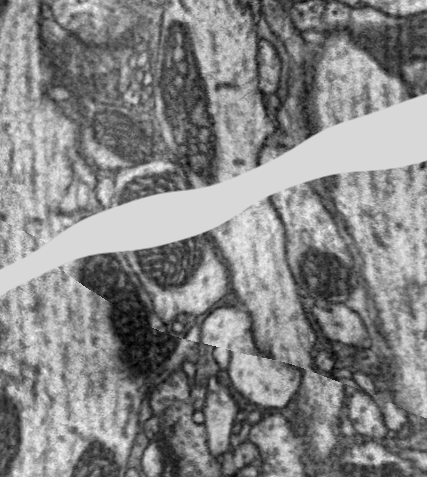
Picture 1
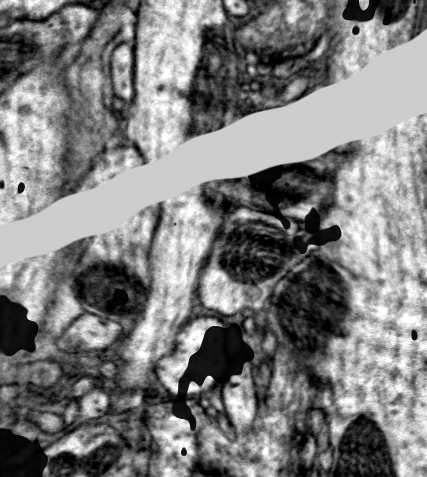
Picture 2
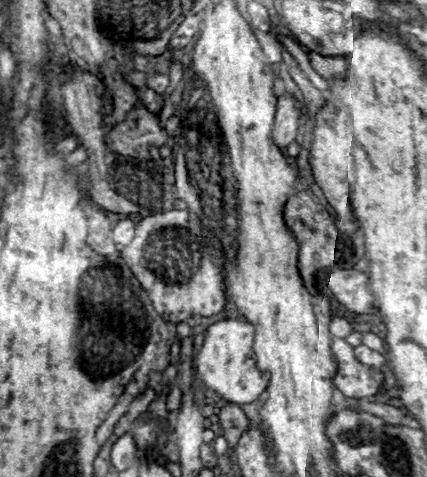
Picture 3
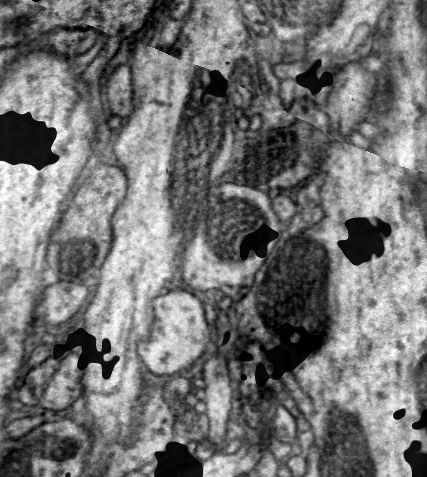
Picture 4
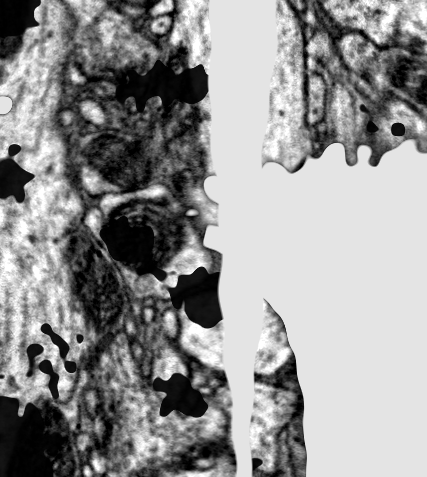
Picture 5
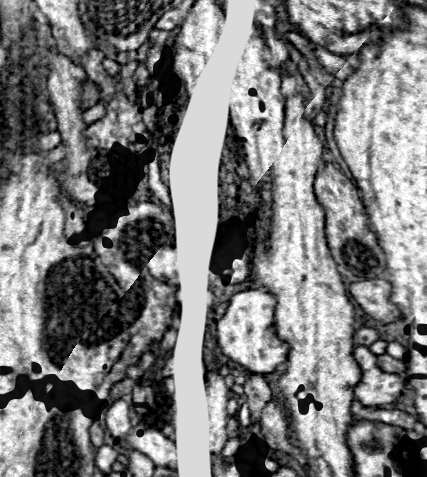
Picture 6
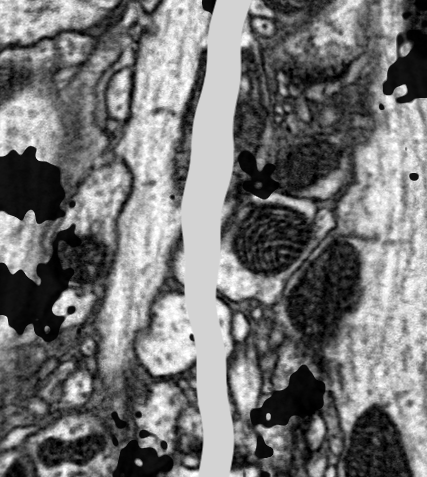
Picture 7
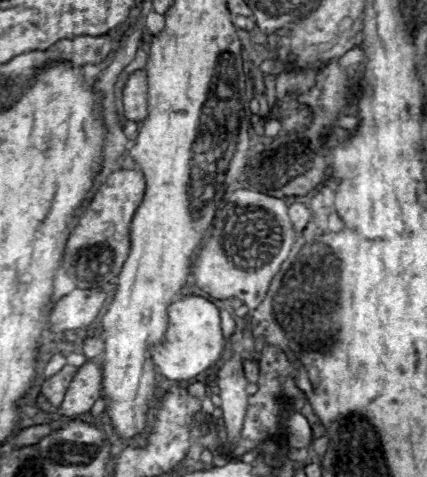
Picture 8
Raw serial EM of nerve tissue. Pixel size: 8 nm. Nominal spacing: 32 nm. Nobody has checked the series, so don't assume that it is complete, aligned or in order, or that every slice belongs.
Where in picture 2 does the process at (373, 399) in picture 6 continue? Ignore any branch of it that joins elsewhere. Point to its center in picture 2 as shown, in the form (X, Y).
(92, 406)

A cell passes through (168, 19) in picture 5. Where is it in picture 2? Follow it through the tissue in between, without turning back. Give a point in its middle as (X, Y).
(235, 6)

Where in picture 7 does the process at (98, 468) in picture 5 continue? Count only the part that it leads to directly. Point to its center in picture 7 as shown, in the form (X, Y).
(316, 463)

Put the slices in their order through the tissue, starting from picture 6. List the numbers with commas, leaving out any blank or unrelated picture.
6, 3, 4, 8, 1, 7, 2, 5

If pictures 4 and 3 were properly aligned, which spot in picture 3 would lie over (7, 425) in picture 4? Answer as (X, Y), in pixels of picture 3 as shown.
(405, 412)

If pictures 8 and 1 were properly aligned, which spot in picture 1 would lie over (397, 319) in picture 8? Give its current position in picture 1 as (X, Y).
(51, 343)

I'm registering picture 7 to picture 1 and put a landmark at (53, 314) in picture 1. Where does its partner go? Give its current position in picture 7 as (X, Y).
(416, 297)

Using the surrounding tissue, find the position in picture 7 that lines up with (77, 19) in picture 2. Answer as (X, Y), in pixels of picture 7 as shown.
(71, 46)

